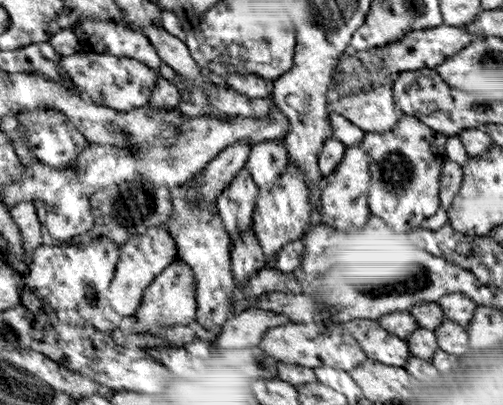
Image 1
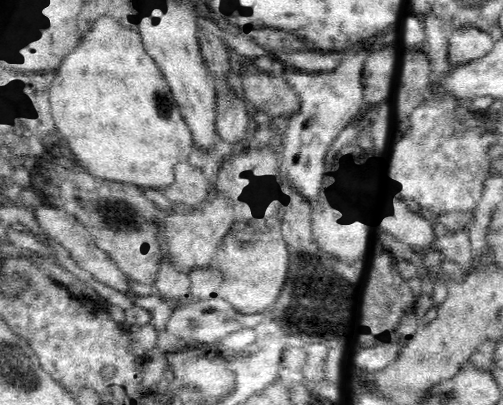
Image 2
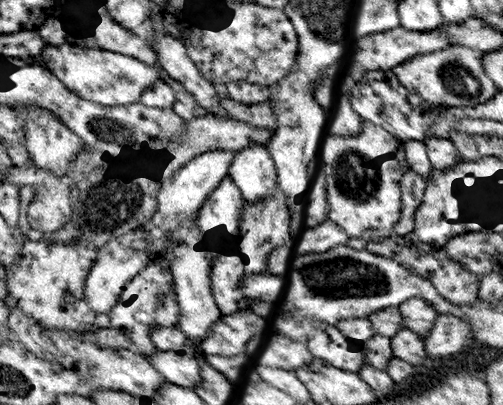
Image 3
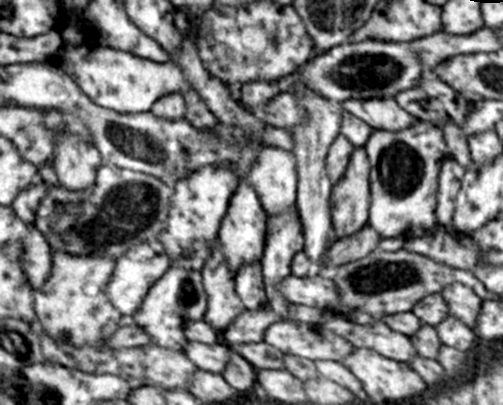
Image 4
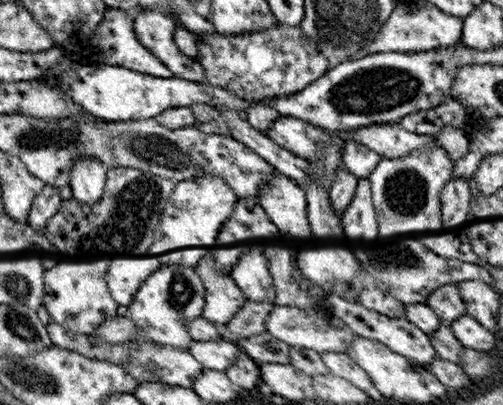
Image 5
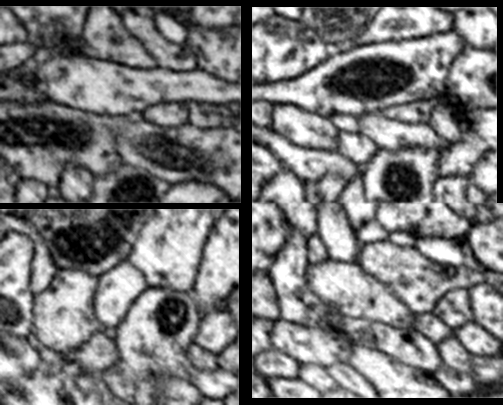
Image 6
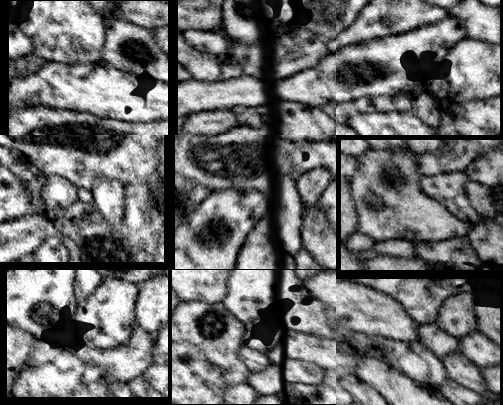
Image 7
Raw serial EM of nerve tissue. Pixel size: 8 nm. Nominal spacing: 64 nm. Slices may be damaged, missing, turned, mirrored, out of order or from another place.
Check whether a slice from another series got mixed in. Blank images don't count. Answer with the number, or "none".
2

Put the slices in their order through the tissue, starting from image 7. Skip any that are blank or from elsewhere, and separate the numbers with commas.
7, 6, 5, 4, 3, 1

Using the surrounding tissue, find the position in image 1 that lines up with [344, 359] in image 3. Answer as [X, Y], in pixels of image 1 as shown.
[398, 356]

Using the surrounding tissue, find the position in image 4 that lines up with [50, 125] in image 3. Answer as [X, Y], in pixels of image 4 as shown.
[67, 131]

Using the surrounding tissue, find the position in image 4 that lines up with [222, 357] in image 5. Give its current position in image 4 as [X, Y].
[226, 362]

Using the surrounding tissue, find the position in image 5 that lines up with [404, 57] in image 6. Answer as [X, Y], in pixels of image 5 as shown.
[415, 66]

